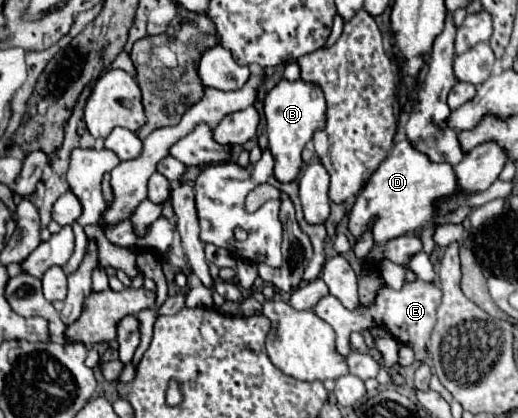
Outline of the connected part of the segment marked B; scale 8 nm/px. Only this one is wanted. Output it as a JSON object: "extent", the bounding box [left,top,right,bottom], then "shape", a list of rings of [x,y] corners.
{"extent":[264,79,326,183],"shape":[[[280,79],[276,87],[268,91],[264,99],[264,115],[266,115],[270,151],[276,159],[274,175],[278,181],[288,183],[292,179],[298,179],[300,167],[302,167],[300,153],[304,145],[312,139],[314,131],[324,127],[324,111],[326,111],[324,93],[320,93],[318,85],[308,85],[308,81]]]}

